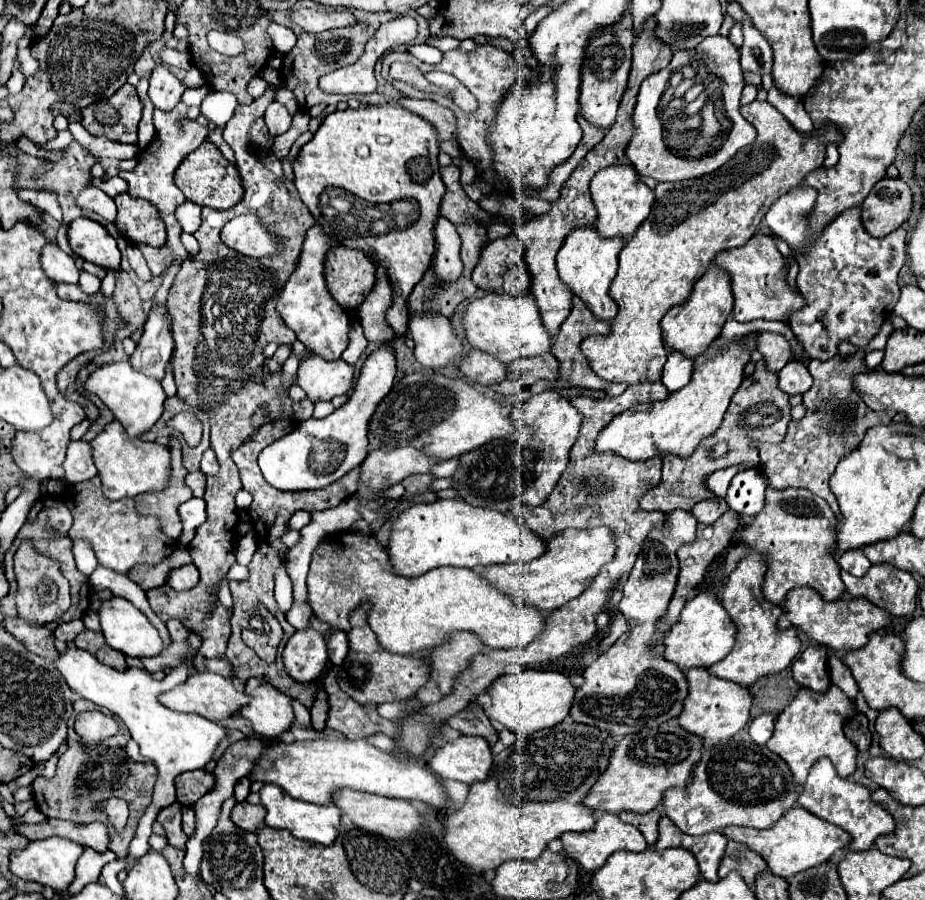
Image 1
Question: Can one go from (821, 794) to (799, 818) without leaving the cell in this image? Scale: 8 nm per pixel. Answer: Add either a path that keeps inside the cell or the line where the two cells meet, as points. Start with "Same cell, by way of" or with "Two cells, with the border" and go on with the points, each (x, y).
Two cells, with the border (797, 804), (812, 815), (817, 815), (820, 819), (844, 829), (851, 837), (851, 841), (845, 850)

